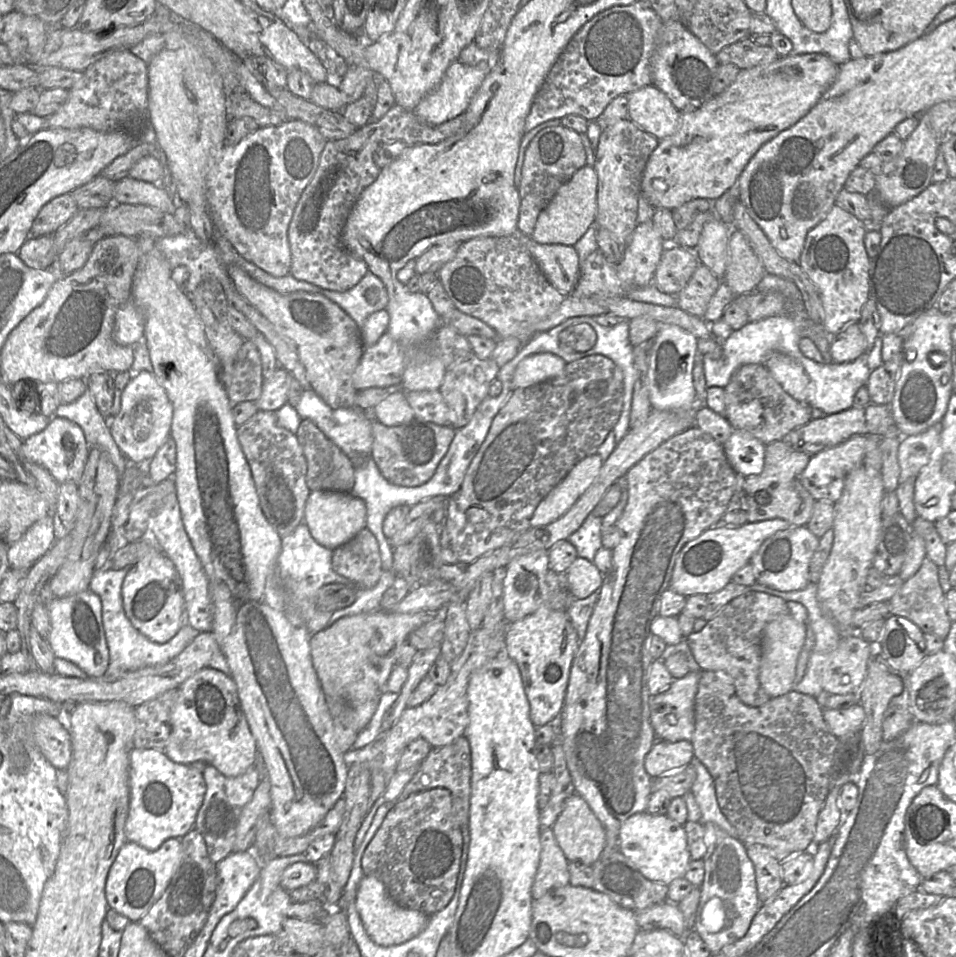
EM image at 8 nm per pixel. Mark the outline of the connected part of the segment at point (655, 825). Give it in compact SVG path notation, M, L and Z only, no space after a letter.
M647 811L636 813L627 818L621 825L619 832L620 851L647 879L669 885L673 880L684 877L691 861L686 831L683 825L664 815L653 815Z

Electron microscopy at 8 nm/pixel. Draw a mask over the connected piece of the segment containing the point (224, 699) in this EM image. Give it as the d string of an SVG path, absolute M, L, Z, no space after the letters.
M203 668L178 688L171 710L171 733L164 748L173 762L189 764L203 761L227 777L245 773L257 763L257 745L241 709L237 687L231 676Z

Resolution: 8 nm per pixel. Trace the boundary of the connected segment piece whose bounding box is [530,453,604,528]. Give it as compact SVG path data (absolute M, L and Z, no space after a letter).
M598 453L579 461L538 504L530 528L548 525L563 516L591 486L603 463Z

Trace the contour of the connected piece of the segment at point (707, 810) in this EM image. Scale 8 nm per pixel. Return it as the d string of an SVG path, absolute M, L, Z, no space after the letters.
M695 756L688 765L691 765L696 772L691 792L701 811L700 822L714 823L731 837L738 838L736 828L727 820L718 805L715 784L707 768Z

